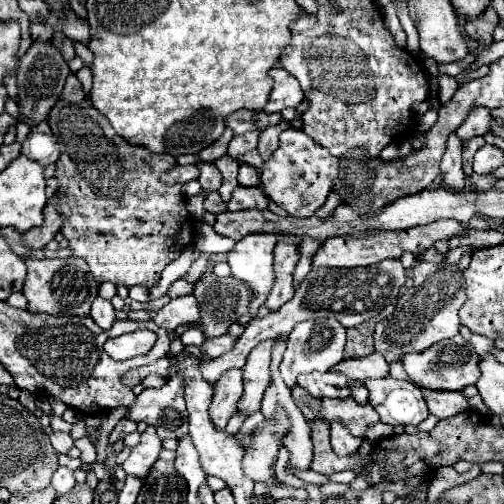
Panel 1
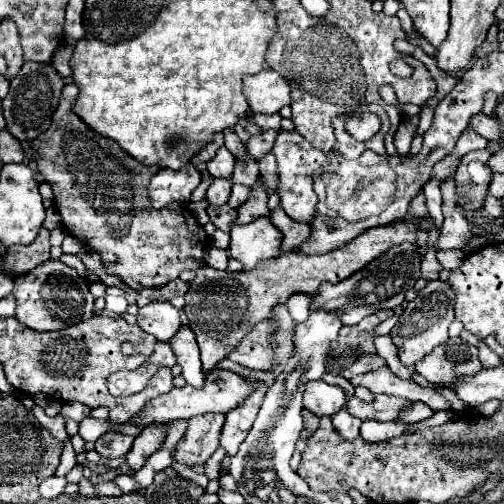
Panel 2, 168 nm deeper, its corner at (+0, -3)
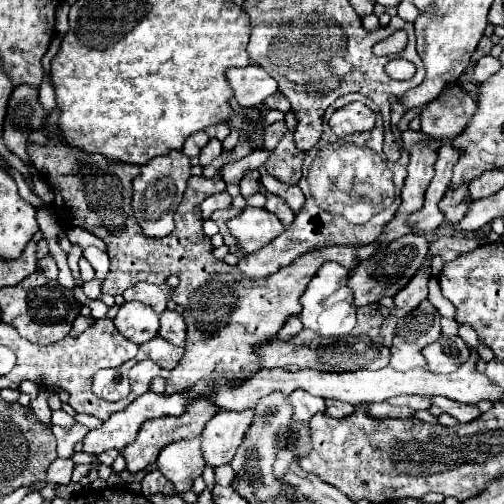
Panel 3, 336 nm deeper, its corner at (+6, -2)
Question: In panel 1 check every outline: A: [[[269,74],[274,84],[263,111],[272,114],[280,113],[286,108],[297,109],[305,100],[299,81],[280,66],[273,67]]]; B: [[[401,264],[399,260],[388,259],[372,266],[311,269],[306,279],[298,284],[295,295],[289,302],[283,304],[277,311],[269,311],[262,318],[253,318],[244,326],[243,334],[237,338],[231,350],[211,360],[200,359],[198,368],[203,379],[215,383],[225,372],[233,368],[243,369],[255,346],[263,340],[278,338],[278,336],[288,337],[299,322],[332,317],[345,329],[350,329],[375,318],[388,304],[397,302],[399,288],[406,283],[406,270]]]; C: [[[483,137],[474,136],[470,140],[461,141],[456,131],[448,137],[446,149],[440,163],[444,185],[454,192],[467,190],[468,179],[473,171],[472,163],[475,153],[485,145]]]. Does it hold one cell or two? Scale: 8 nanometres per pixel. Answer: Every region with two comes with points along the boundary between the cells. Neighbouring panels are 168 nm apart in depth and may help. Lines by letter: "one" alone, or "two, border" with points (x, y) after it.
A: one
B: one
C: two, border (462, 141), (461, 164), (463, 173), (467, 177)

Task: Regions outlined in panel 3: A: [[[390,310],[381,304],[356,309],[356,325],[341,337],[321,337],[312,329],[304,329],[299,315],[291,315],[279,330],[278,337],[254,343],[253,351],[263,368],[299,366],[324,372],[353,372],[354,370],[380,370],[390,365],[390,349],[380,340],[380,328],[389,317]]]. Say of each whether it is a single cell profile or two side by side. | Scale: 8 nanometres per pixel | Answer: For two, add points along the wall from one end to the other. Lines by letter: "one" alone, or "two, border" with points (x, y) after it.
A: two, border (303, 329), (288, 338), (277, 338)

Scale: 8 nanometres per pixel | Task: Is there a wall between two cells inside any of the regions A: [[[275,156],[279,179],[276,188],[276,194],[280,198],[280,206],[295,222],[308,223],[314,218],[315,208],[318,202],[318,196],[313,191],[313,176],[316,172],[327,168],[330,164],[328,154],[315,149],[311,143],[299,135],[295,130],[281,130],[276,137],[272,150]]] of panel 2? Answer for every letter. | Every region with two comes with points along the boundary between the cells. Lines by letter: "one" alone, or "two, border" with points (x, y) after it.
A: one

